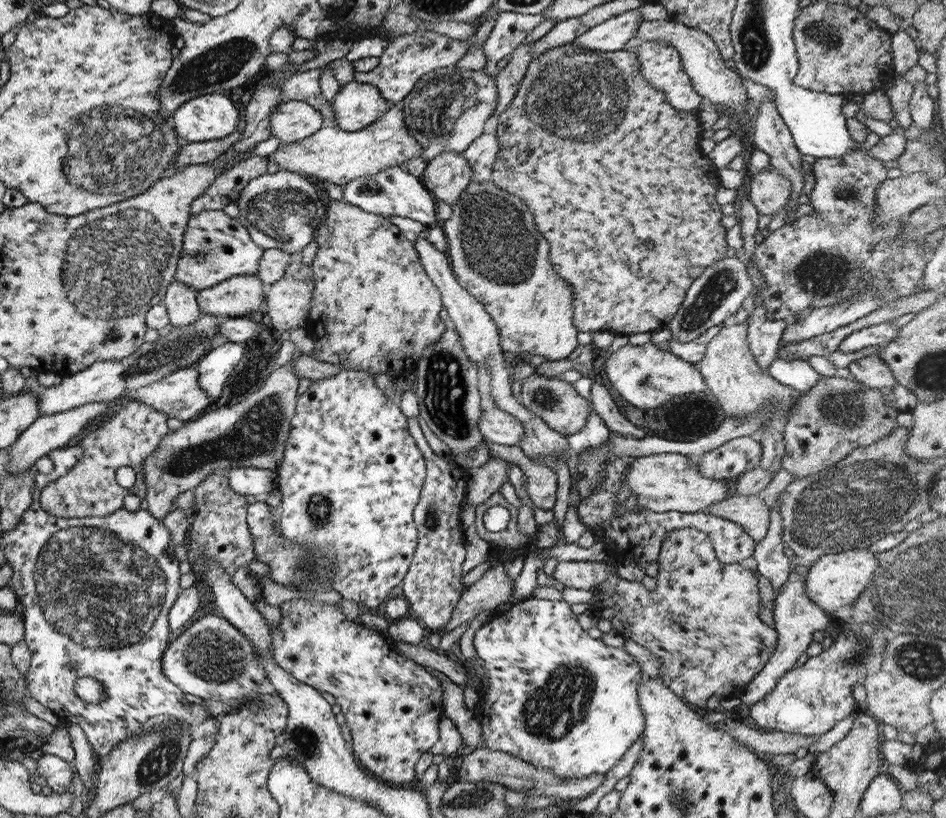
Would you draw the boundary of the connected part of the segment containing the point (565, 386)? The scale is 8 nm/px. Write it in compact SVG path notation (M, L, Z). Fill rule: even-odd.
M529 375L522 381L518 402L560 435L567 436L579 432L585 426L587 416L589 416L590 402L579 396L573 386L560 377Z

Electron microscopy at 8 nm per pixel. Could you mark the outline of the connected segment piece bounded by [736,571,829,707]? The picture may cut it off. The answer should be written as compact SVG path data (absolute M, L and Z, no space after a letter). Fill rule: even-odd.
M789 572L783 590L779 592L779 596L774 598L772 605L773 628L778 634L775 651L763 668L736 694L740 702L749 707L769 693L783 673L795 667L799 656L806 652L817 636L823 634L823 630L827 626L829 615L803 594L803 580L804 578L797 572Z

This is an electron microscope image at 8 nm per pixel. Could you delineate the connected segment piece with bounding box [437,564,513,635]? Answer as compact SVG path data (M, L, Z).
M495 564L495 568L488 569L479 580L464 588L449 622L437 632L440 635L451 632L455 626L473 619L480 612L488 611L499 604L505 606L513 590L513 580L505 571L506 568Z

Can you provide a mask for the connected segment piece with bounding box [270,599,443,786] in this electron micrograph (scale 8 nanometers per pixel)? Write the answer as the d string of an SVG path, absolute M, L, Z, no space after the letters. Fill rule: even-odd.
M292 599L282 602L278 607L281 614L279 624L270 629L272 661L299 683L333 696L341 708L344 724L350 730L350 748L359 766L387 784L415 784L417 759L439 738L437 726L443 712L443 687L440 680L428 673L423 665L395 652L393 642L385 642L381 633L346 618L334 604Z

